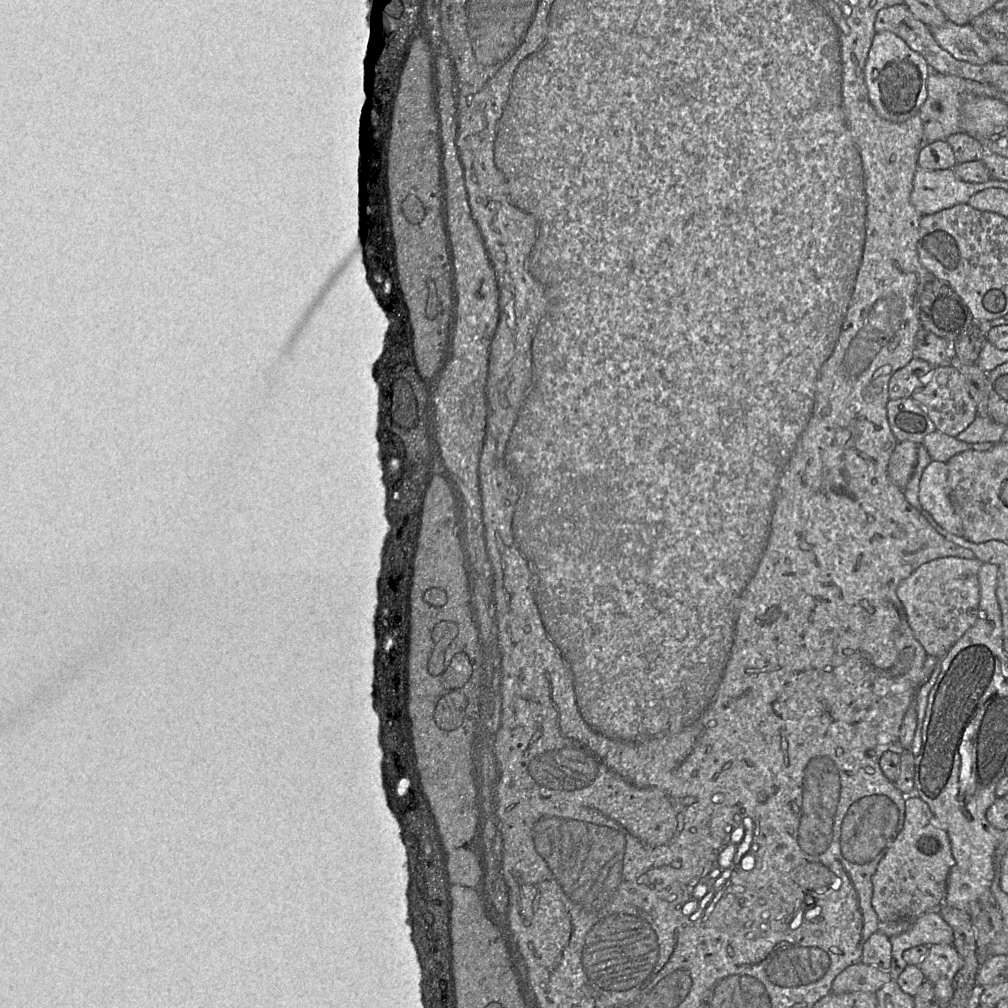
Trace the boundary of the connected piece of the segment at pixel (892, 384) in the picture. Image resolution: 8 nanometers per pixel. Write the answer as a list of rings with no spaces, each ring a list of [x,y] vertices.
[[[913,358],[905,367],[896,371],[889,381],[890,399],[908,398],[921,389],[933,371],[925,360]]]

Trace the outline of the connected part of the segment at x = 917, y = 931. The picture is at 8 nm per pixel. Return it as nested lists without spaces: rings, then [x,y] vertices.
[[[938,911],[926,913],[913,920],[909,930],[890,938],[892,963],[889,972],[892,979],[897,980],[908,965],[903,958],[907,949],[920,945],[929,948],[936,944],[953,945],[953,940],[953,930]]]

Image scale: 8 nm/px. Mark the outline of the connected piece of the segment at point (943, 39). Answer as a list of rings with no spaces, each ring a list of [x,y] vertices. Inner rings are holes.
[[[945,21],[931,30],[939,46],[957,60],[977,65],[993,61],[990,49],[970,24]]]

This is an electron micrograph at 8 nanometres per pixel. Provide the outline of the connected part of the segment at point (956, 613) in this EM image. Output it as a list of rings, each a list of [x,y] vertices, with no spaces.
[[[944,557],[919,566],[909,577],[901,581],[897,597],[901,601],[914,637],[928,656],[941,659],[956,641],[974,625],[979,605],[978,573],[983,563],[977,558]]]

